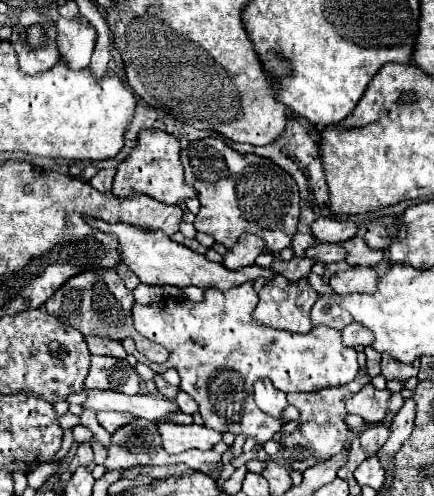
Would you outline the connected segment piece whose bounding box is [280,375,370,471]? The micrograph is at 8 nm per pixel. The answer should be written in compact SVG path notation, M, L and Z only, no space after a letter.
M358 375L354 381L338 387L326 387L314 393L288 393L288 403L294 405L300 411L298 427L288 437L282 439L282 459L290 471L306 471L308 467L314 467L320 461L326 461L340 451L346 449L348 441L348 425L344 421L346 407L344 399L350 395L356 395L364 385L370 383L368 375Z

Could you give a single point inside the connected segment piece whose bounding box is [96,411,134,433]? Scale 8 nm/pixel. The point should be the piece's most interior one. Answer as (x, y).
(110, 421)

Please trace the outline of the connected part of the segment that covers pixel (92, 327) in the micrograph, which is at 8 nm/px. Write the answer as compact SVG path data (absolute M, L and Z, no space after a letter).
M88 269L82 271L80 275L70 277L46 303L44 309L54 315L56 319L60 319L62 323L68 323L70 327L74 327L76 331L80 331L82 335L98 335L98 337L106 337L106 339L126 339L132 337L136 341L136 347L140 353L144 353L148 357L148 361L154 363L164 363L168 359L168 351L148 339L144 339L132 325L132 303L134 303L134 295L130 289L126 289L126 285L122 283L122 279L118 277L118 273L114 269Z

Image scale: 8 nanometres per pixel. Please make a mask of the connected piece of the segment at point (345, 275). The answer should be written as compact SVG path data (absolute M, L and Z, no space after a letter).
M350 267L330 277L330 287L340 293L372 293L378 283L378 273L372 267Z

